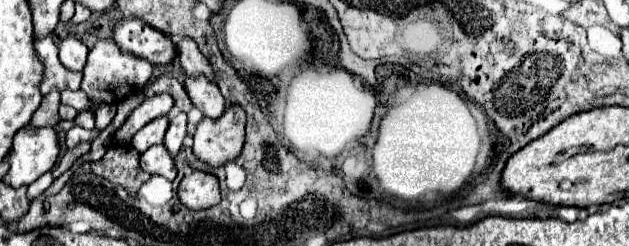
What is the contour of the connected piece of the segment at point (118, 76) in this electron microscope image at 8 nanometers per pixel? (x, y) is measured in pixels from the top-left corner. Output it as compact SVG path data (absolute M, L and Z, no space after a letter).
M100 40L100 42L90 50L88 62L86 62L86 66L84 66L82 72L84 72L84 78L82 78L80 90L88 96L88 100L90 100L90 110L82 110L72 121L60 120L57 127L65 132L68 131L68 128L72 128L72 126L82 126L82 128L86 128L86 130L94 128L94 124L96 124L96 108L102 106L102 104L120 102L122 98L126 98L126 96L132 94L134 90L144 88L146 82L148 82L150 76L152 76L152 64L124 54L124 52L114 44L114 40Z

